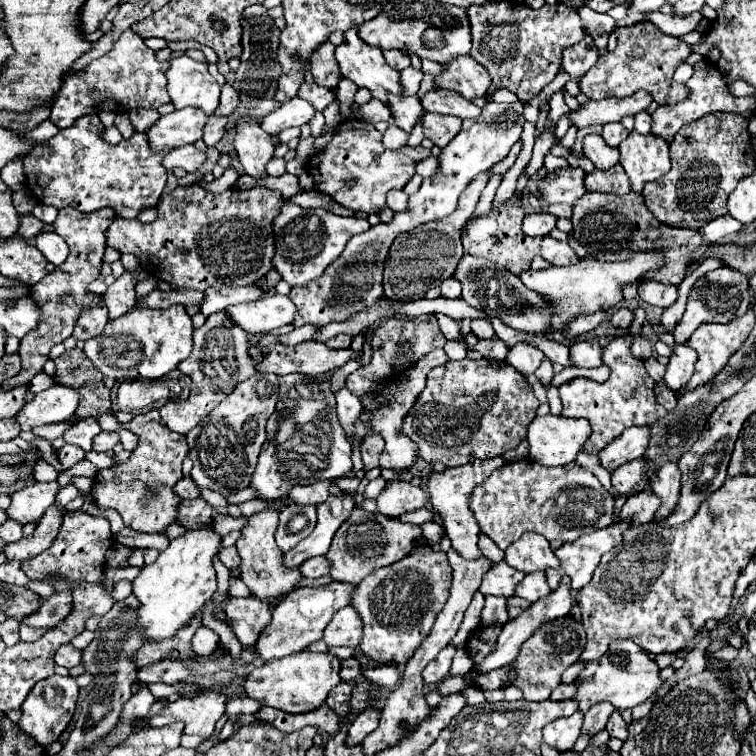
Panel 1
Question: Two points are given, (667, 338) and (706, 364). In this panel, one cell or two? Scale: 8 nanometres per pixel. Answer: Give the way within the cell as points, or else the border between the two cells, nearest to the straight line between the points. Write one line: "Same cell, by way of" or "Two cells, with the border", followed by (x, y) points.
Two cells, with the border (677, 392), (693, 376), (696, 358), (698, 358), (698, 353), (695, 349), (689, 347), (686, 343)

